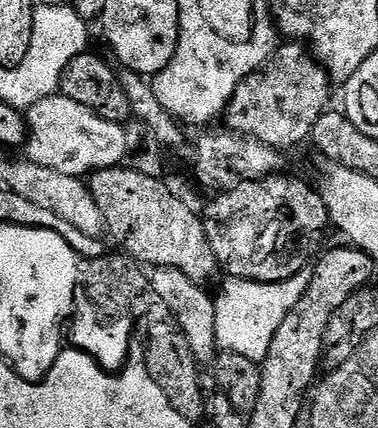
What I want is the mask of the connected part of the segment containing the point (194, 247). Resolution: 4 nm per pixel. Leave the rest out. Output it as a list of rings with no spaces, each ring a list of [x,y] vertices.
[[[129,166],[93,171],[88,178],[90,192],[105,216],[109,235],[111,238],[113,236],[130,258],[144,266],[150,264],[152,268],[176,269],[186,274],[190,280],[206,284],[206,281],[219,273],[220,267],[213,249],[210,248],[203,217],[176,196],[165,184],[163,179],[145,176]]]

